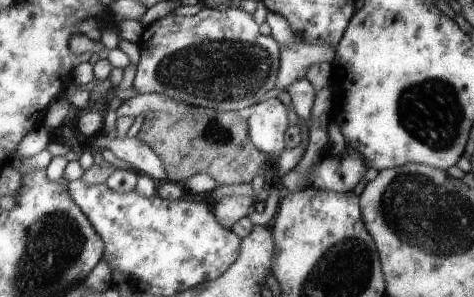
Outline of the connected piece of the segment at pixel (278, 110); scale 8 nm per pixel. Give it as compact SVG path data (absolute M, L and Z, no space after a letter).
M268 98L255 106L248 120L253 143L269 155L277 157L284 150L284 133L289 127L289 106L285 98Z

